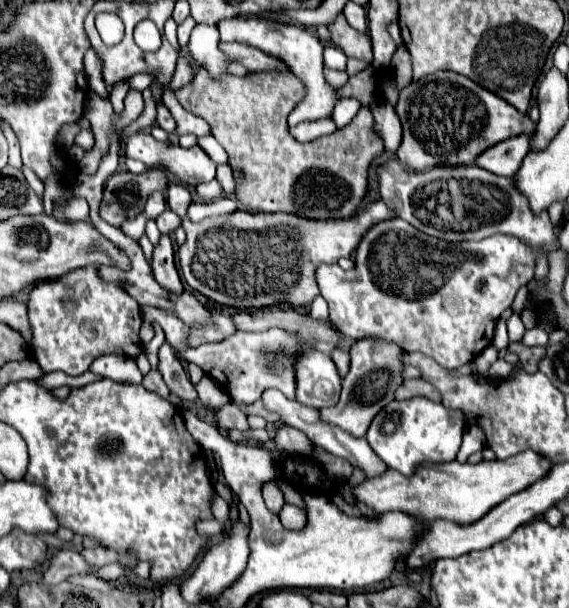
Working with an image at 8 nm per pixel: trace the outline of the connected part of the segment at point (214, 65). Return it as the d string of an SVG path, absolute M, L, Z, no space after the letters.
M196 25L186 51L192 65L204 67L212 81L220 81L230 73L228 65L232 59L226 59L226 55L220 53L220 33L216 25Z

